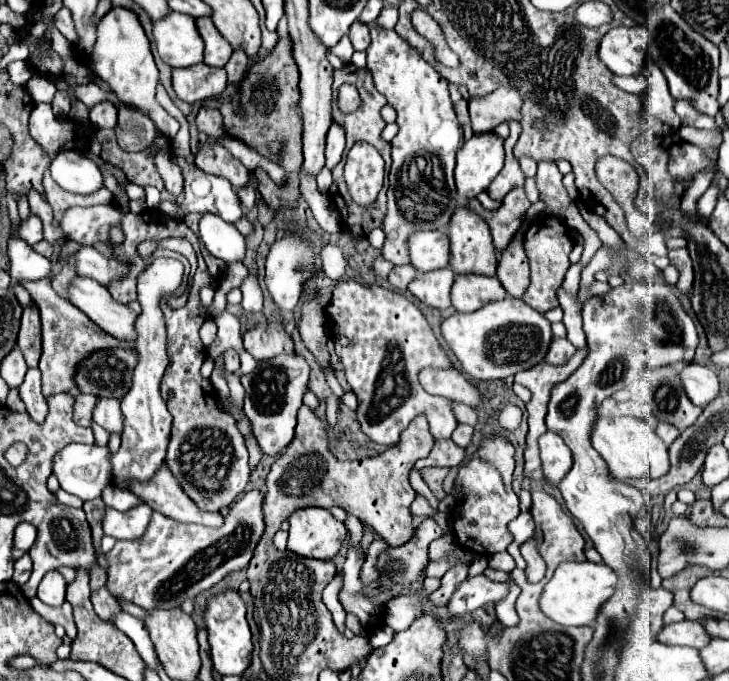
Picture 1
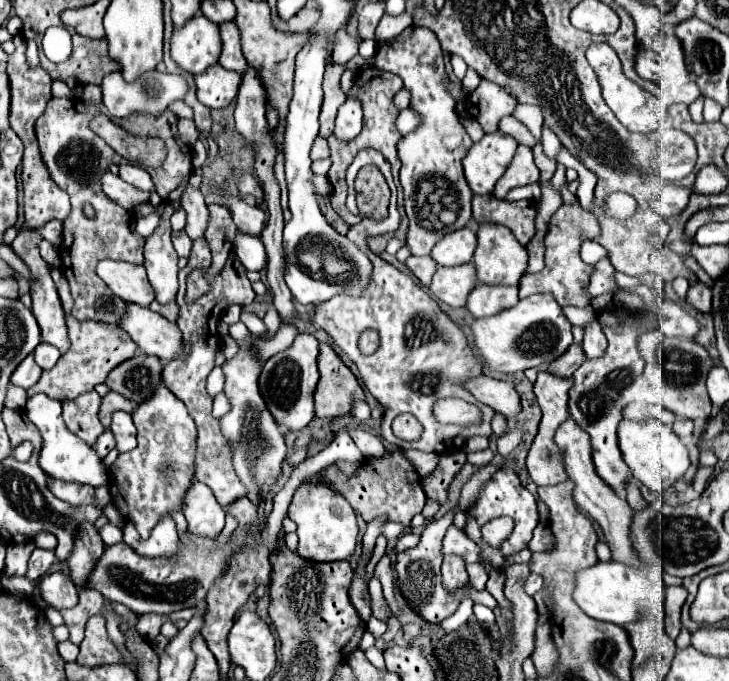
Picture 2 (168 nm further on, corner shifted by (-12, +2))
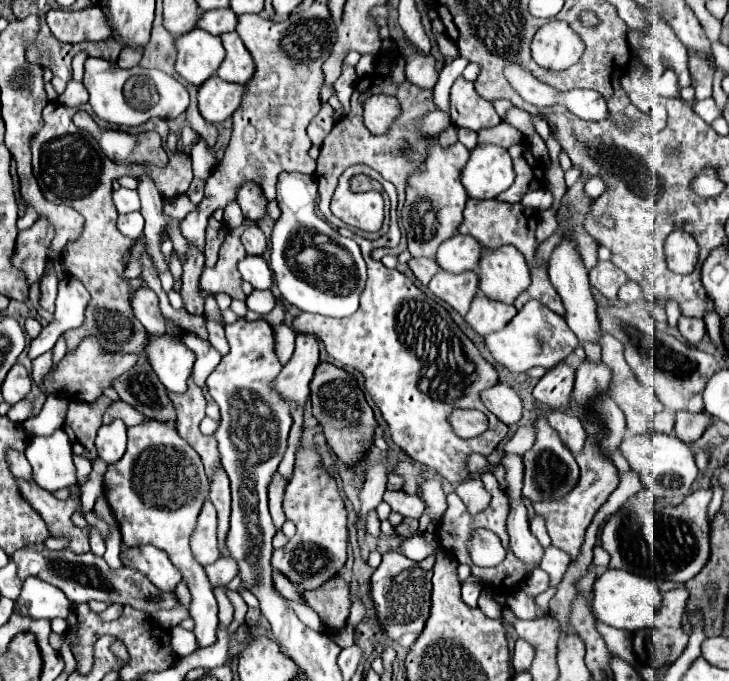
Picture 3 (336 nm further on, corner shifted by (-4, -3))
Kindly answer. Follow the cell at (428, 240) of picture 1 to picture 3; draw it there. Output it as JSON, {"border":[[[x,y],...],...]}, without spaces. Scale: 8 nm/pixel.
{"border":[[[456,232],[452,238],[444,240],[438,246],[436,260],[442,270],[460,274],[460,272],[472,270],[478,264],[480,252],[482,252],[482,246],[472,236],[464,236]]]}

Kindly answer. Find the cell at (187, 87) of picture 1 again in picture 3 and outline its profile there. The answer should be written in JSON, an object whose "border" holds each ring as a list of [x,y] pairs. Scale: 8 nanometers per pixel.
{"border":[[[210,76],[198,88],[198,108],[208,122],[224,122],[240,106],[244,86]]]}

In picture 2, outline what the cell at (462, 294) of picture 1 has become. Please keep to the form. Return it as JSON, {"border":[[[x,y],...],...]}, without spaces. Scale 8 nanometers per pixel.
{"border":[[[478,283],[472,295],[468,297],[468,311],[474,319],[498,315],[518,303],[518,287],[488,287]]]}

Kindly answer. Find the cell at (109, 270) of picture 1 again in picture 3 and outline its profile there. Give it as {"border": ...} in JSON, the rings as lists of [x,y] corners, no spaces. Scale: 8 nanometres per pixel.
{"border":[[[140,286],[136,292],[132,292],[132,310],[134,316],[142,322],[142,326],[152,332],[152,334],[164,334],[164,320],[160,318],[160,308],[158,308],[158,296],[148,288]]]}

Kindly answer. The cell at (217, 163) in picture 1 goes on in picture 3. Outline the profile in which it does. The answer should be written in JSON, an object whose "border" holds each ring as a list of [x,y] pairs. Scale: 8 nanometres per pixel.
{"border":[[[252,182],[242,184],[242,188],[238,190],[238,196],[236,196],[236,202],[240,204],[240,208],[244,212],[244,218],[248,218],[248,220],[258,220],[266,214],[266,198],[262,196],[260,188]]]}

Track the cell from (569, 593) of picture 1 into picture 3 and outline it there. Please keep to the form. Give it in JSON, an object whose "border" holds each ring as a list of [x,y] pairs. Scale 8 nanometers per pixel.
{"border":[[[604,570],[594,582],[594,596],[592,596],[592,610],[596,618],[612,628],[636,632],[644,628],[652,628],[656,612],[660,608],[660,590],[656,580],[632,574],[628,570]]]}

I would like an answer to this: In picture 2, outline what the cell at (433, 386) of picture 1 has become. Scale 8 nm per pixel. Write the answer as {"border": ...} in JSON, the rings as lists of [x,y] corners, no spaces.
{"border":[[[480,375],[480,377],[464,383],[464,387],[478,401],[490,405],[496,413],[502,413],[504,417],[516,417],[522,411],[520,395],[516,393],[514,385],[508,383],[508,381],[500,381],[500,379],[494,379],[494,377]]]}

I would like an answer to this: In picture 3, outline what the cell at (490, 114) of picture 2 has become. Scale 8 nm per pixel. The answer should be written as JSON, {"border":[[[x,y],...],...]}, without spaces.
{"border":[[[458,78],[450,90],[450,116],[456,126],[476,132],[500,124],[494,104],[478,96],[474,84],[466,82],[464,78]]]}

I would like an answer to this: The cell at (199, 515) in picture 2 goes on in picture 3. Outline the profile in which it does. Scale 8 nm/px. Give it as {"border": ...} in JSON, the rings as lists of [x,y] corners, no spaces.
{"border":[[[206,500],[202,506],[196,530],[190,536],[190,548],[202,566],[216,562],[220,556],[216,544],[216,508],[210,500]]]}

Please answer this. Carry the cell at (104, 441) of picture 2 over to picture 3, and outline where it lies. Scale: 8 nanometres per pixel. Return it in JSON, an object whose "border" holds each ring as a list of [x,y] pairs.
{"border":[[[74,454],[74,464],[76,464],[76,470],[78,470],[78,484],[82,484],[82,482],[88,478],[90,470],[92,470],[90,460],[88,460],[88,458],[84,458],[84,456]]]}

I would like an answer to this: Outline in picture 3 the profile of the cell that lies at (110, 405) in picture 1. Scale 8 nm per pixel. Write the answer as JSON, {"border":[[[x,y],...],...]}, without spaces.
{"border":[[[120,420],[102,426],[96,436],[96,450],[106,464],[118,462],[126,452],[126,426]]]}

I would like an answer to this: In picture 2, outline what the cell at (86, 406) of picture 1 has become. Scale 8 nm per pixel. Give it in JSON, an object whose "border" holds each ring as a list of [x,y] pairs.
{"border":[[[110,391],[110,393],[102,399],[102,407],[100,407],[100,421],[102,421],[102,425],[108,429],[108,427],[110,427],[110,421],[112,421],[112,415],[114,415],[116,411],[134,413],[134,409],[136,409],[136,405],[134,405],[130,399],[126,399],[126,397],[122,397],[122,395],[118,395],[118,393]]]}

